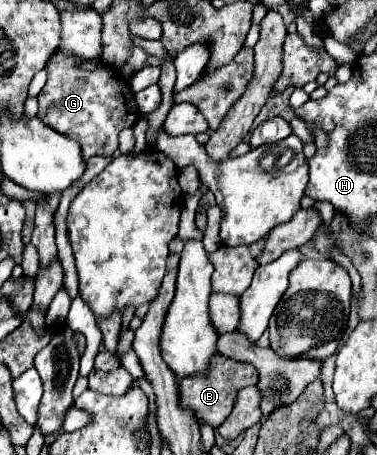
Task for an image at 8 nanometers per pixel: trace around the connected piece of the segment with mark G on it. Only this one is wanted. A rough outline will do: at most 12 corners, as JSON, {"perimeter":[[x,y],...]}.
{"perimeter":[[57,50],[37,118],[79,138],[85,160],[113,156],[141,116],[101,58]]}

